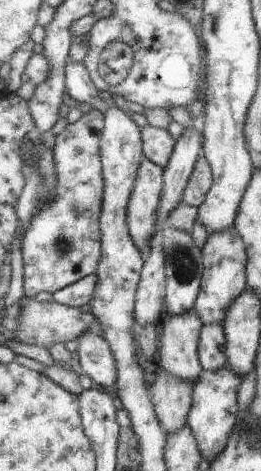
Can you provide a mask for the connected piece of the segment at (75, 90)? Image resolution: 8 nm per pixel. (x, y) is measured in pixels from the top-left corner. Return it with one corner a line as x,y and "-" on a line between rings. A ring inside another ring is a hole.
70,59
66,66
66,83
70,96
79,102
90,103
93,111
106,113
110,109
110,105
101,99
101,91
93,82
92,74
84,61
77,63

